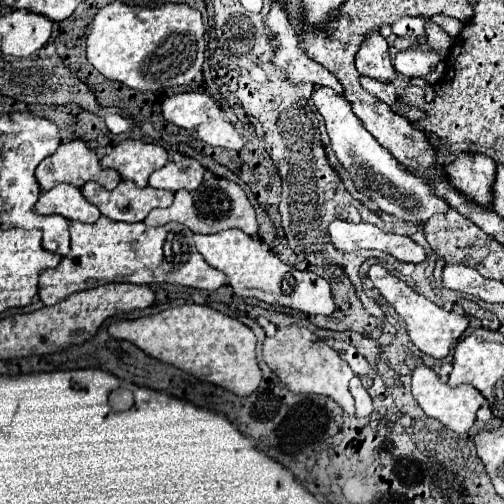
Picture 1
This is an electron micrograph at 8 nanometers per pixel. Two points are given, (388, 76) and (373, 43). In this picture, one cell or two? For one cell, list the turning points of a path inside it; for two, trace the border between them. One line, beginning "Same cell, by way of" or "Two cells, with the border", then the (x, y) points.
Same cell, by way of (383, 71)

